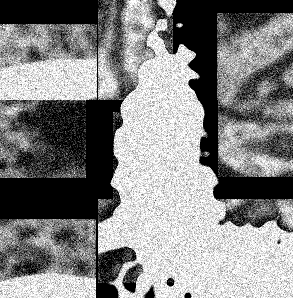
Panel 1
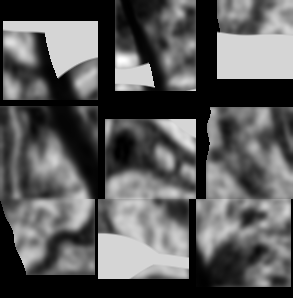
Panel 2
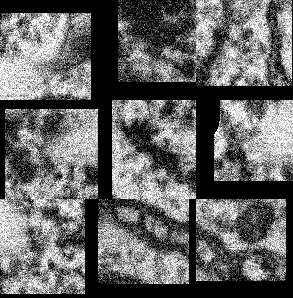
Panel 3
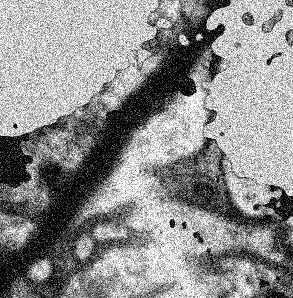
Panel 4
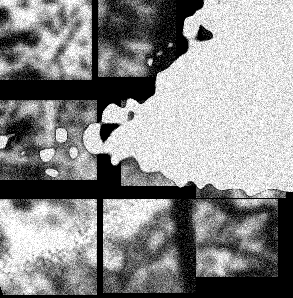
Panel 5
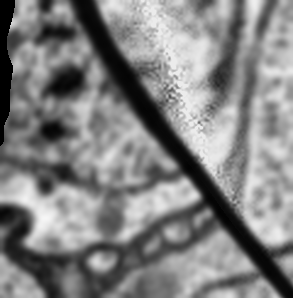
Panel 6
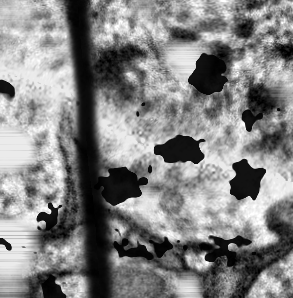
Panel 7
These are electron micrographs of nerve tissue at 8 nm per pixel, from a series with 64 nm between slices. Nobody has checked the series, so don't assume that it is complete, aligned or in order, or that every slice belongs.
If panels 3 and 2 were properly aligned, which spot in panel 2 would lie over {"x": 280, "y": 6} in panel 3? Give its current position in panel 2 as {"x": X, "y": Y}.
{"x": 8, "y": 195}

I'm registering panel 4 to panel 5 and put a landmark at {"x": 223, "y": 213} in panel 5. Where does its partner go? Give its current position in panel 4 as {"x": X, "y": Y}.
{"x": 232, "y": 223}

